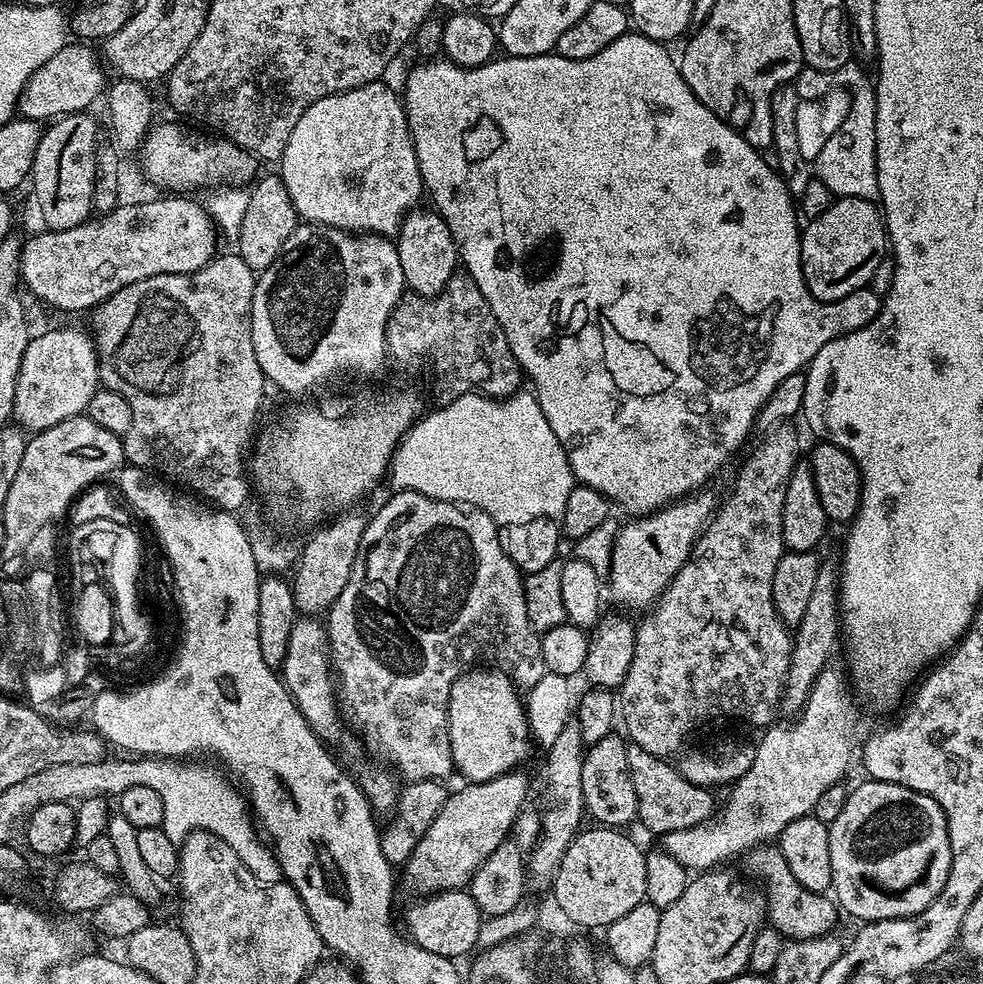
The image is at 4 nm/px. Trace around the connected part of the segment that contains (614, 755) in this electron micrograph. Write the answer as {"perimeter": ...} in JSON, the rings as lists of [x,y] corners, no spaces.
{"perimeter":[[[613,734],[602,738],[596,744],[587,745],[582,762],[582,798],[587,815],[593,816],[597,825],[617,830],[637,819],[638,806],[638,794],[634,794],[634,782],[630,774],[628,744],[625,737],[619,735]]]}

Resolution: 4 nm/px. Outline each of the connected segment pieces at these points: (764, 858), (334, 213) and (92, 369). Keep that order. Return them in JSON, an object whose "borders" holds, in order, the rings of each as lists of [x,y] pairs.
{"borders":[[[[757,846],[747,853],[748,868],[760,875],[763,891],[766,893],[768,910],[766,920],[773,928],[777,928],[788,940],[809,940],[815,936],[824,936],[837,926],[836,912],[838,905],[835,899],[823,892],[811,892],[798,882],[798,878],[790,872],[786,858],[776,846]]],[[[384,82],[363,84],[339,93],[338,98],[314,101],[298,118],[278,167],[301,221],[334,226],[344,232],[395,237],[404,217],[419,205],[420,195],[426,192],[408,130],[408,115],[397,93],[395,96]]],[[[52,328],[49,332],[42,333],[41,336],[33,335],[31,339],[29,339],[28,345],[26,346],[26,354],[22,354],[22,366],[18,370],[18,382],[14,390],[14,406],[12,407],[15,423],[19,425],[19,427],[27,430],[29,433],[35,434],[46,430],[50,426],[58,426],[58,422],[73,420],[87,409],[90,398],[95,394],[100,384],[100,364],[96,360],[96,345],[93,337],[89,335],[87,331],[84,332],[79,332],[76,328]]]]}

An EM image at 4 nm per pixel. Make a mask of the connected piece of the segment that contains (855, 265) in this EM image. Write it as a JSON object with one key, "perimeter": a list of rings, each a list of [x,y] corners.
{"perimeter":[[[857,196],[833,199],[830,210],[803,225],[800,257],[806,286],[814,298],[831,302],[846,298],[854,290],[871,285],[872,275],[890,252],[888,229],[881,209]]]}

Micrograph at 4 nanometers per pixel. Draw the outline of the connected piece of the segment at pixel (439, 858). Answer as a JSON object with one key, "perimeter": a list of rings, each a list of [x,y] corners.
{"perimeter":[[[513,770],[504,772],[498,778],[490,778],[486,782],[477,784],[468,782],[457,792],[453,791],[449,795],[448,801],[438,812],[438,818],[430,822],[430,830],[414,846],[407,864],[403,865],[402,872],[405,872],[414,883],[420,884],[421,893],[431,894],[433,892],[447,892],[449,890],[460,890],[471,881],[472,875],[498,850],[498,846],[509,835],[508,832],[516,824],[516,819],[520,816],[520,811],[524,808],[524,803],[528,800],[528,780],[523,776],[523,771]]]}

